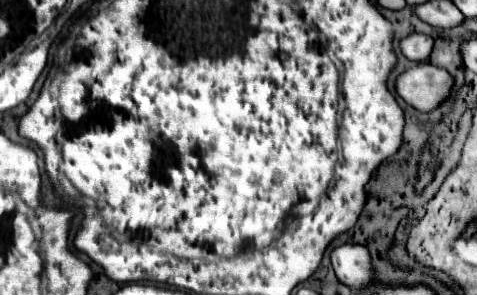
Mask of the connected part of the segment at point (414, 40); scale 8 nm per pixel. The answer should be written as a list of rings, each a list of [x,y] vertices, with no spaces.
[[[410,33],[404,39],[400,39],[400,51],[402,55],[406,55],[410,61],[424,61],[430,51],[432,51],[432,37],[424,35],[424,33]]]

